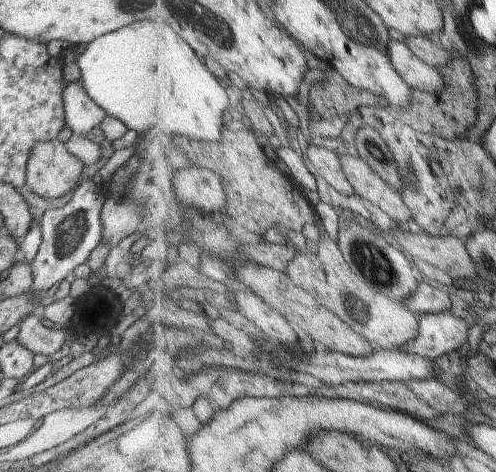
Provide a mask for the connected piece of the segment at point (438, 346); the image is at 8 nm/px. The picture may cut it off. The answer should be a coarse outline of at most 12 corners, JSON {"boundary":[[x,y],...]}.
{"boundary":[[449,312],[419,317],[405,352],[435,360],[467,343],[467,322]]}

